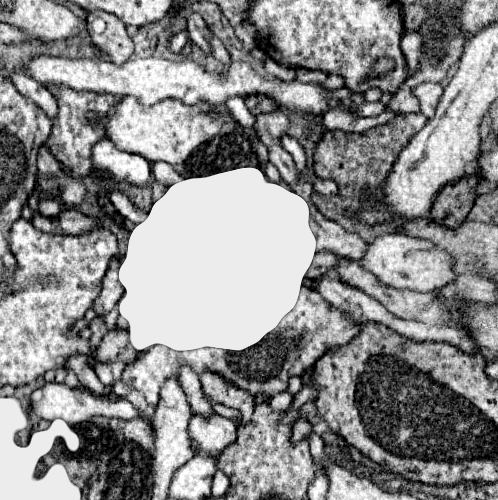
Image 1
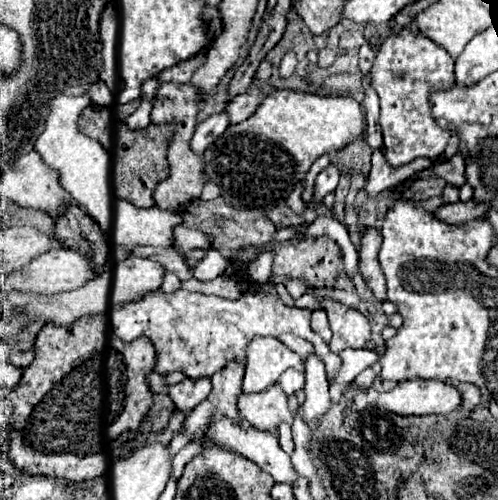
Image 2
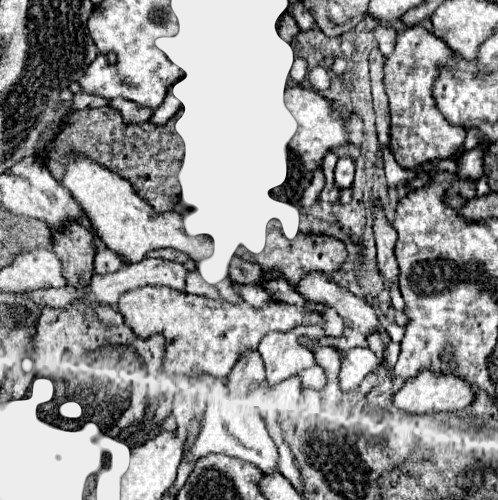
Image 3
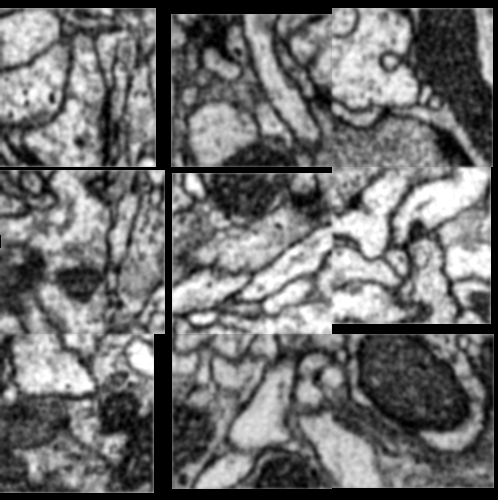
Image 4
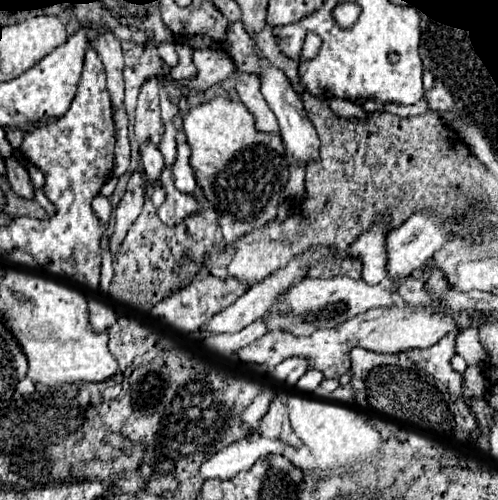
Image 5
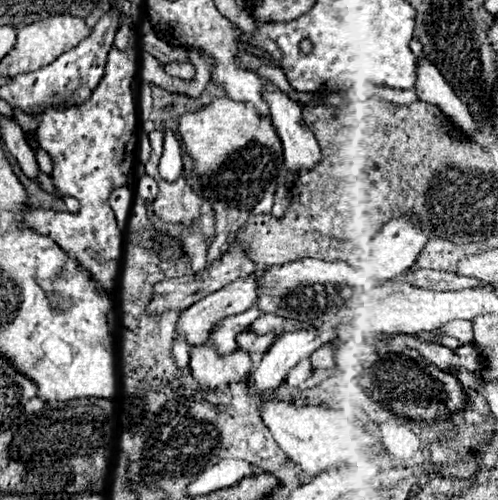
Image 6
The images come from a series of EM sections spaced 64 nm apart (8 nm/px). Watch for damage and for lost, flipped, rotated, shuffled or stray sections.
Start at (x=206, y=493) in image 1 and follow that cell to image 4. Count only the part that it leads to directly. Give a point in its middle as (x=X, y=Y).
(x=265, y=421)

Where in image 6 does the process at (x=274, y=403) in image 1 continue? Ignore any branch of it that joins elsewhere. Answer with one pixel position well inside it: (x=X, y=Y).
(x=322, y=359)

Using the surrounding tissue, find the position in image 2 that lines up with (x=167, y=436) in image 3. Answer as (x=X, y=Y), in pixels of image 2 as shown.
(x=161, y=437)

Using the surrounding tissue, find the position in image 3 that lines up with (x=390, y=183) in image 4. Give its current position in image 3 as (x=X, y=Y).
(x=107, y=193)

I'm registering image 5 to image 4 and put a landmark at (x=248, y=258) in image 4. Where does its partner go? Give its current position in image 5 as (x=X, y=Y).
(x=235, y=273)

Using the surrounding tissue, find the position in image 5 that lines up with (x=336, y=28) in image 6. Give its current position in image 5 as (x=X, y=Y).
(x=341, y=28)

